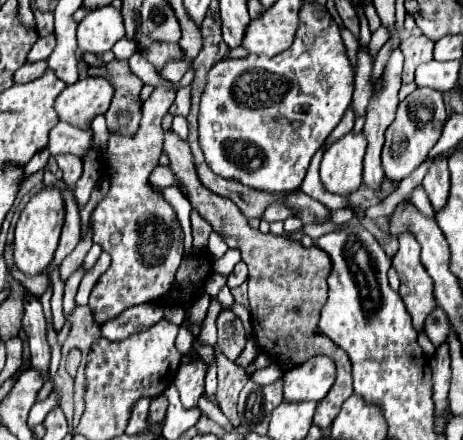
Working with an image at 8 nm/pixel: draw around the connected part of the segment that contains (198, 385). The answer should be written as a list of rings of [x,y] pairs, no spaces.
[[[200,358],[180,366],[176,374],[176,388],[180,392],[180,400],[184,408],[192,408],[198,404],[204,392],[204,374],[206,374],[206,366]]]

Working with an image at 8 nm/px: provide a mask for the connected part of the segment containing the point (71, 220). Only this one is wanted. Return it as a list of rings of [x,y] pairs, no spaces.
[[[64,190],[62,196],[64,196],[64,202],[66,202],[66,222],[64,222],[64,228],[62,228],[62,238],[60,238],[58,250],[54,254],[54,262],[52,262],[52,266],[48,266],[48,270],[44,274],[50,274],[56,266],[60,266],[60,262],[76,248],[76,244],[80,240],[80,210],[76,206],[74,192]]]

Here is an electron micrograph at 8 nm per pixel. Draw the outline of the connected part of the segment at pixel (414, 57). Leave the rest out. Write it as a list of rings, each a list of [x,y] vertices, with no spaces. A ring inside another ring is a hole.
[[[412,34],[402,40],[400,50],[404,54],[404,72],[402,72],[404,84],[414,82],[414,70],[418,64],[432,60],[432,48],[434,48],[434,42],[430,38],[424,38],[422,34],[420,36]]]

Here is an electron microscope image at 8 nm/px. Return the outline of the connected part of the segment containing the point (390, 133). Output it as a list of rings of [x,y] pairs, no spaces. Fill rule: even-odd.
[[[416,88],[406,100],[402,100],[396,112],[396,120],[386,130],[386,144],[382,148],[382,168],[386,176],[394,182],[400,182],[412,170],[416,170],[426,160],[430,148],[438,142],[444,122],[446,108],[442,102],[442,92],[432,88]]]

